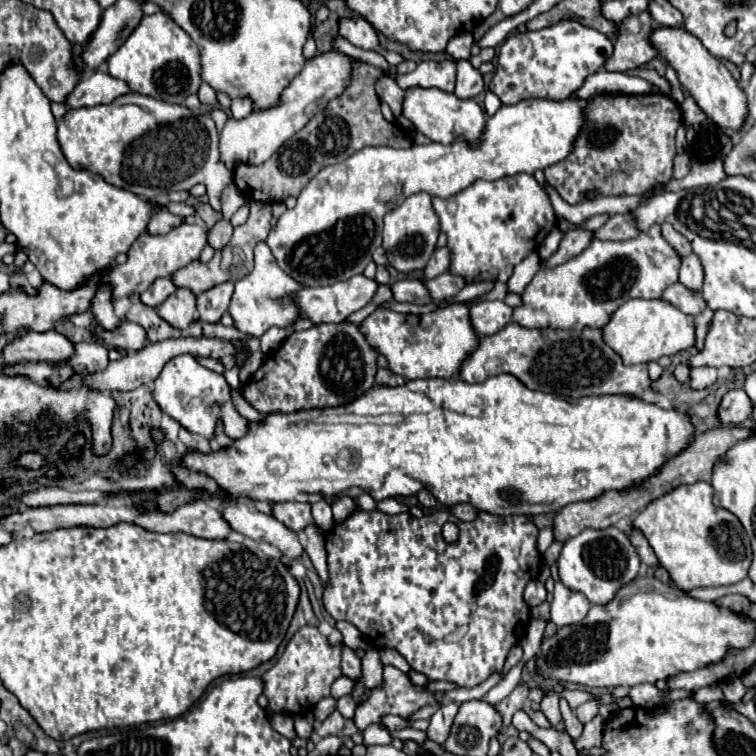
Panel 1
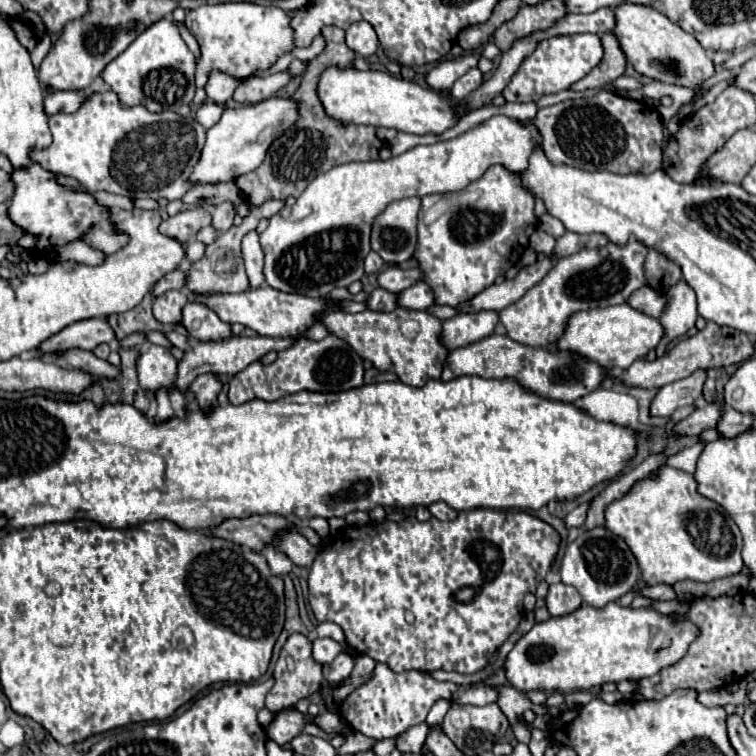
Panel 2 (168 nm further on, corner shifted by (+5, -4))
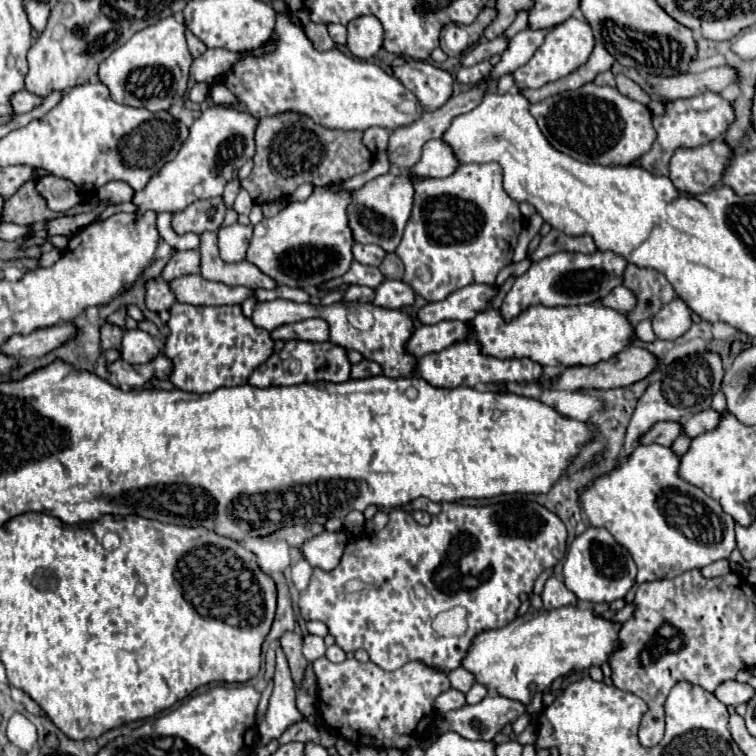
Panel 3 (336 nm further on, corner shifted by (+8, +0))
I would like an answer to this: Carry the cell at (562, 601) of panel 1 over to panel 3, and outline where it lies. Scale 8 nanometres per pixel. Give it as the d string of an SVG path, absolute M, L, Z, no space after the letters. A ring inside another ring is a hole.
M548 578L544 584L544 592L542 592L542 602L546 610L554 610L554 608L562 608L568 604L576 604L578 598L574 592L570 592L562 580L558 578Z

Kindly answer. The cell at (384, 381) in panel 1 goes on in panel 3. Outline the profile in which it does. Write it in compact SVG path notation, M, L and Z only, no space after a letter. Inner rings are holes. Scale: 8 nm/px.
M362 360L360 364L354 364L352 366L352 378L368 378L368 376L378 376L382 374L382 368L376 364L376 362L370 362L370 360Z

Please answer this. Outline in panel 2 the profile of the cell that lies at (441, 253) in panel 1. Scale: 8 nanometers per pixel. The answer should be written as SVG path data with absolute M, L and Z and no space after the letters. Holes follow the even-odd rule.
M389 266L377 274L377 284L389 292L395 292L395 294L413 286L419 280L423 280L423 272L419 272L419 268L401 270L401 268Z

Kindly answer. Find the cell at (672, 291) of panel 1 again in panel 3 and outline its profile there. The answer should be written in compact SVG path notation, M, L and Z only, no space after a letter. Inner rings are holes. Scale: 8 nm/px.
M616 286L604 300L600 300L600 304L628 314L632 308L636 308L636 296L632 296L632 292L628 292L628 288Z

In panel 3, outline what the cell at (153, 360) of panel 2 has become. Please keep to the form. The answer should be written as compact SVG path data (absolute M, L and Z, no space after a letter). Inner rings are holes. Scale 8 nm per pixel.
M128 330L122 338L122 358L128 364L150 362L158 356L158 346L150 334L142 330Z

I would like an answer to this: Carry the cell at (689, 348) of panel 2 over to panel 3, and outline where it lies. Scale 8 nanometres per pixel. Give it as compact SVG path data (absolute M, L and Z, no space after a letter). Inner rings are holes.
M628 346L624 348L618 356L614 356L608 362L600 362L594 366L572 366L566 368L562 374L558 374L550 386L558 388L558 390L592 390L592 388L624 388L630 386L634 382L644 380L648 374L652 374L658 368L658 358L648 352L646 348L638 348L638 346Z

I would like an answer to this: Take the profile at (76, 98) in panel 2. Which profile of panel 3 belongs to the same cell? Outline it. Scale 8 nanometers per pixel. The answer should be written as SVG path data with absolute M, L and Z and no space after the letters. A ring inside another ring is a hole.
M22 90L22 92L14 94L14 98L12 98L12 106L14 106L14 112L16 112L16 114L30 112L30 110L34 110L36 106L40 106L42 102L44 102L42 96L36 96L36 94L28 92L28 90Z

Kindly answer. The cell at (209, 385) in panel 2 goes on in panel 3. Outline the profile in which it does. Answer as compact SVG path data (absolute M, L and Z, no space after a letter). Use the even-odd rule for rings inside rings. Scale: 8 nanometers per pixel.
M176 302L170 310L170 336L166 338L166 356L174 362L174 372L170 382L186 392L195 394L210 393L216 384L244 384L252 370L260 366L270 354L274 342L266 330L260 330L252 324L252 320L242 316L240 306L192 306Z

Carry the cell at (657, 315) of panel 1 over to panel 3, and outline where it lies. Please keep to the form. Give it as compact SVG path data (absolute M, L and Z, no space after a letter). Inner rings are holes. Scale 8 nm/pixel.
M502 294L470 322L474 332L468 340L482 344L482 354L494 358L530 358L546 368L570 368L570 366L592 366L606 362L612 356L620 354L626 346L636 340L636 326L628 320L626 314L616 312L614 308L596 304L584 306L530 306L512 322L504 322L500 316Z

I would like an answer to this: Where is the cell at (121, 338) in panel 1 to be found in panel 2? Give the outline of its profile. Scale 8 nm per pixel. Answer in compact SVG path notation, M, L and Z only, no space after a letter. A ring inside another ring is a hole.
M103 318L95 320L81 320L79 324L69 324L63 328L63 332L57 332L55 336L47 338L43 344L39 344L37 352L39 356L49 356L67 352L71 348L79 350L93 350L101 342L113 342L115 334L111 332L111 326Z

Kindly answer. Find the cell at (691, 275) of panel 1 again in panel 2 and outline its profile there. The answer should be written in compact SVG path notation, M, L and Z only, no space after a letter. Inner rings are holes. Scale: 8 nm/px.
M681 280L679 284L675 284L675 288L671 288L671 292L667 292L667 306L659 316L659 322L665 328L665 336L657 346L659 356L665 352L671 340L685 336L687 330L695 326L695 320L697 320L695 292L691 292L691 288L687 288L687 284L683 284Z

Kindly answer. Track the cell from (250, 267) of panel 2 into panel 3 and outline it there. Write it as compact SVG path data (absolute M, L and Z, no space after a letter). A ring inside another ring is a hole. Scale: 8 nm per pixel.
M232 224L218 230L218 246L224 262L242 262L246 260L246 250L252 240L252 226Z

